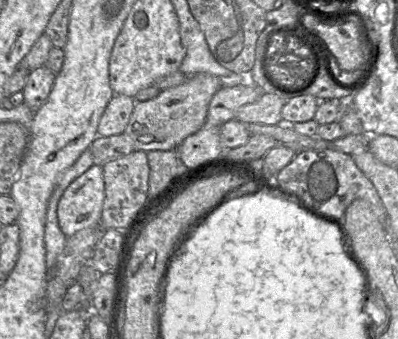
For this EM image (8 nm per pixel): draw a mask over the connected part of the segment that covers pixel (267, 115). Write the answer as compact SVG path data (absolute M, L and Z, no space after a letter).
M265 93L259 100L238 109L234 119L245 124L277 125L282 120L284 105L293 97L296 97L293 93Z

